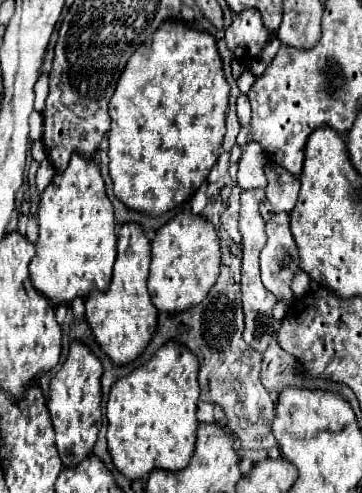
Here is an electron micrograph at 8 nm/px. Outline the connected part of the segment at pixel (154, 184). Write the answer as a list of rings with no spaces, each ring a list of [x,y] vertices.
[[[181,19],[163,21],[159,31],[151,35],[151,43],[145,43],[135,55],[131,55],[109,101],[109,173],[117,199],[129,209],[149,215],[167,213],[191,199],[219,157],[219,147],[225,135],[229,91],[231,87],[223,73],[223,61],[215,37],[207,31],[185,27]]]

